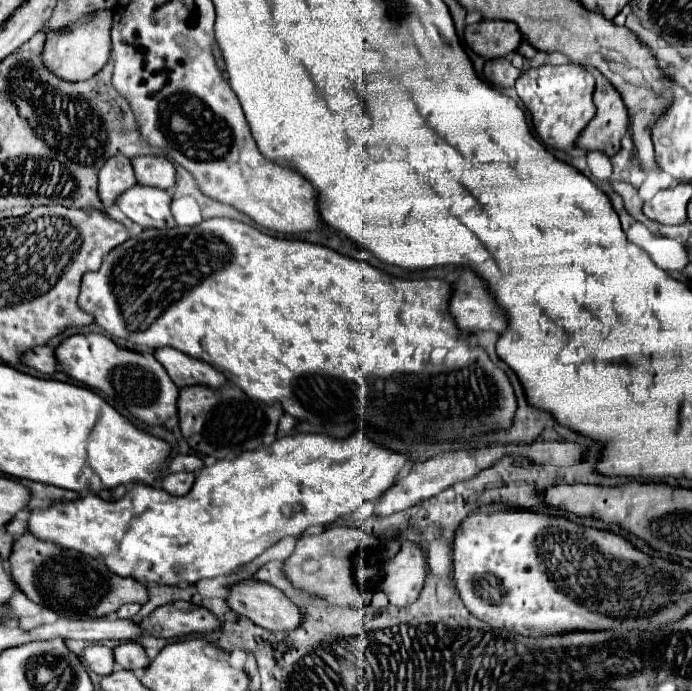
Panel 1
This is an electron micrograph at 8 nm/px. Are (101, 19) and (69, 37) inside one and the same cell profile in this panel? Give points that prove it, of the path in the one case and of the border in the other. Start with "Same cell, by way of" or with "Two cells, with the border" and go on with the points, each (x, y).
Same cell, by way of (85, 34)

